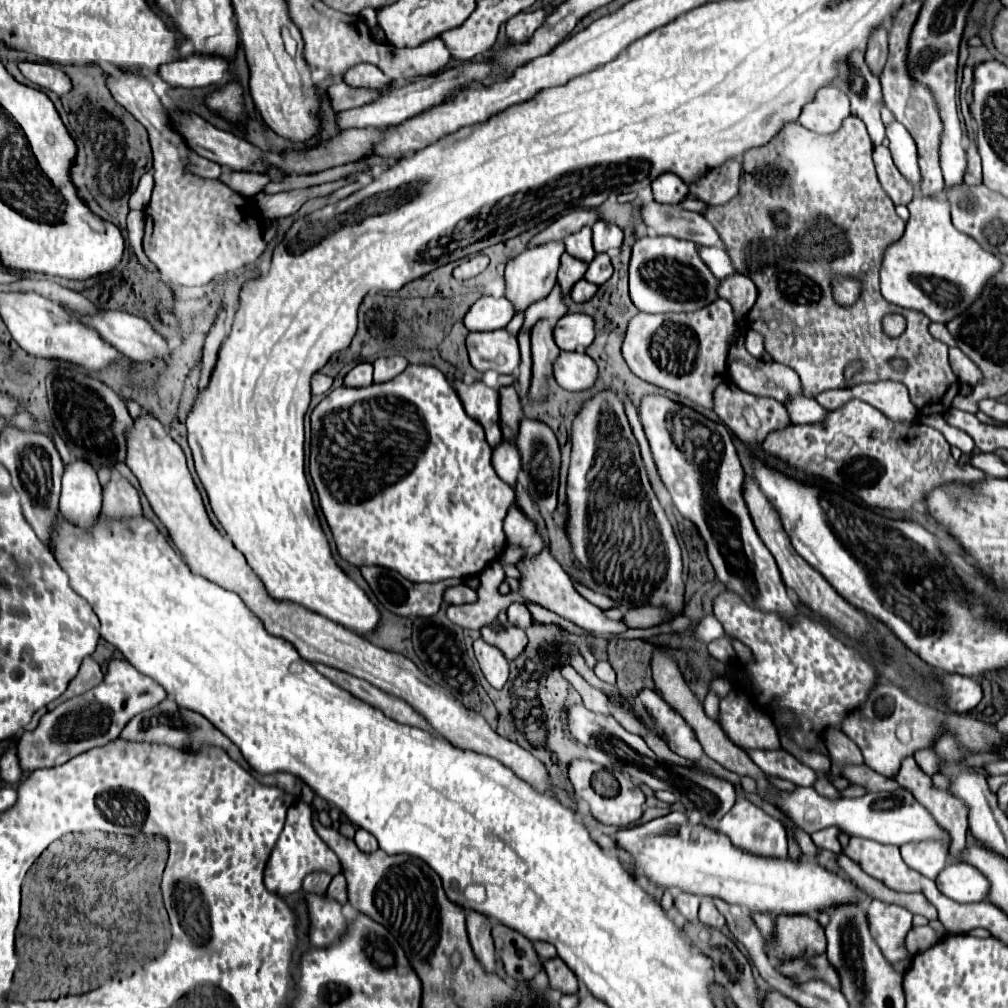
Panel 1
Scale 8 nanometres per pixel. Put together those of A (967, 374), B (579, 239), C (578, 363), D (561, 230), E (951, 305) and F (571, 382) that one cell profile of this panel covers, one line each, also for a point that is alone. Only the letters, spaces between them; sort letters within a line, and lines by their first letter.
A
B
C F
D
E

